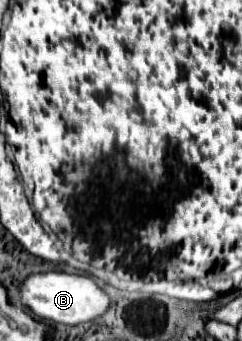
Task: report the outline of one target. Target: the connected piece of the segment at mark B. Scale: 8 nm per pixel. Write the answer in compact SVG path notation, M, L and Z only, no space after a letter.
M37 272L29 274L21 286L21 304L29 308L39 320L57 322L57 324L83 324L99 318L105 308L109 308L109 296L93 282L89 276L75 276L65 272Z

